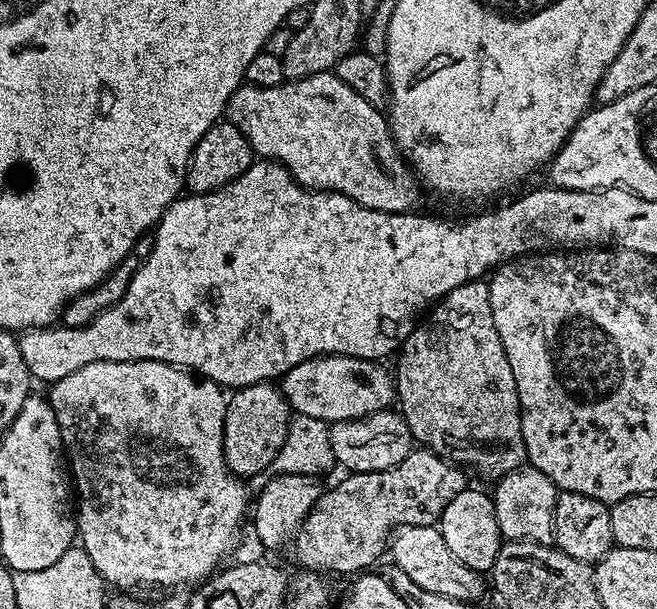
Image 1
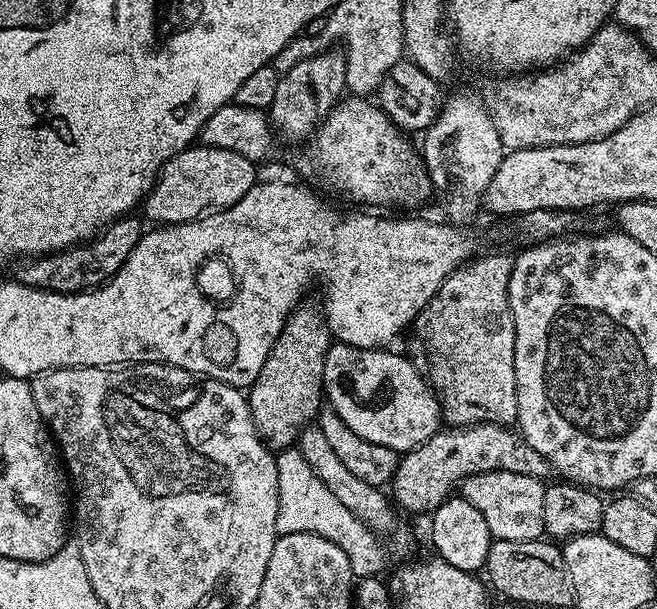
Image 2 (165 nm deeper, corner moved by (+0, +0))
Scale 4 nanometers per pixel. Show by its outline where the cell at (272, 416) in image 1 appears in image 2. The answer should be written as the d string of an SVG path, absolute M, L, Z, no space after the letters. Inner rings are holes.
M304 302L292 309L258 378L246 392L256 432L269 448L293 447L301 432L317 419L324 400L324 363L333 342L334 337L319 307L311 308Z

